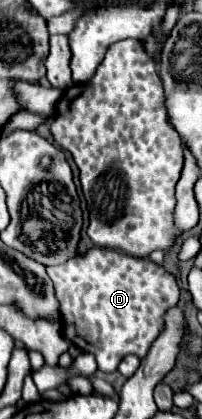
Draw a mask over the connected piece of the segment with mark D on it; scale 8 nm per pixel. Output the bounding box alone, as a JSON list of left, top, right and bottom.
[46,246,180,372]

